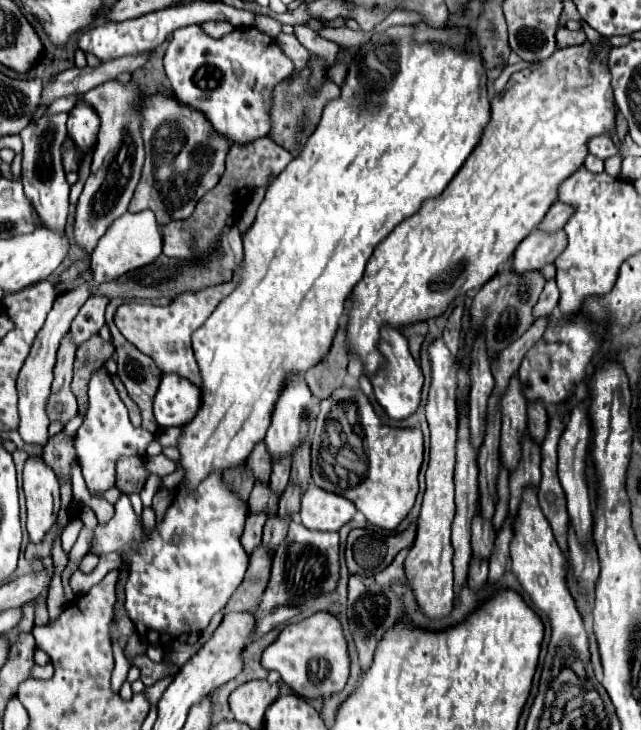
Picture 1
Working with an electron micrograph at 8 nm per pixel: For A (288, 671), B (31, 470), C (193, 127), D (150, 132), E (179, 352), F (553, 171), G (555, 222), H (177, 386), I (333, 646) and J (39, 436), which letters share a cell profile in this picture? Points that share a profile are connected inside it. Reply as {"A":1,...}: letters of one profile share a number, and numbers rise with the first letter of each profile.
{"A":1,"B":2,"C":3,"D":3,"E":4,"F":5,"G":6,"H":7,"I":1,"J":8}

